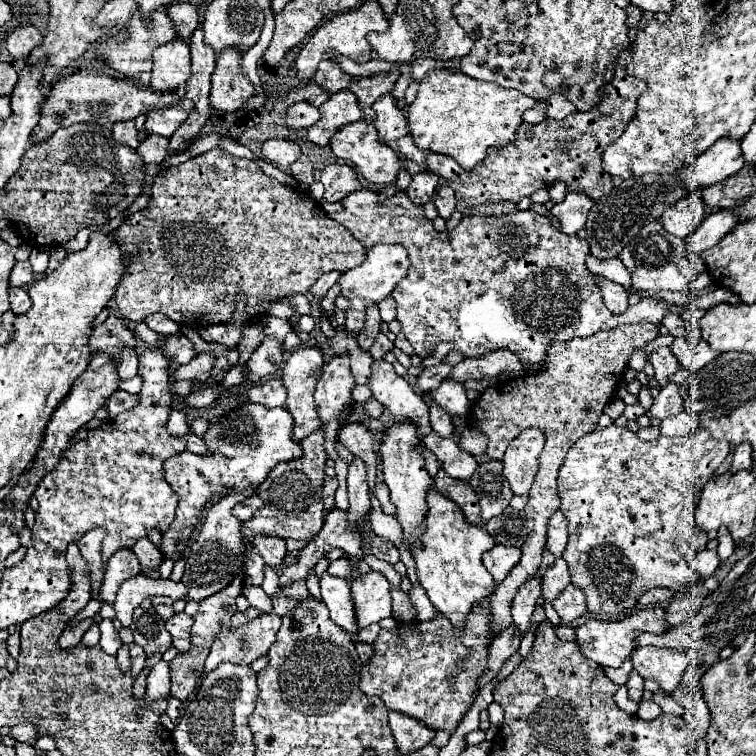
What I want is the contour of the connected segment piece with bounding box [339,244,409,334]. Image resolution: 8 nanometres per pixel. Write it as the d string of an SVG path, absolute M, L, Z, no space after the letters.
M375 244L367 250L367 258L361 266L343 272L339 278L339 286L341 286L341 294L349 298L351 308L345 312L345 330L359 334L363 324L365 324L365 308L369 304L379 304L383 298L387 298L393 288L399 284L399 280L405 276L409 268L409 258L403 246L387 246L387 244Z

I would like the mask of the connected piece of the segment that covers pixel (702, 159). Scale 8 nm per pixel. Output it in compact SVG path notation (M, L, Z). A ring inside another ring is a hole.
M719 138L693 164L683 166L677 172L677 176L683 176L685 184L707 188L737 174L743 166L745 166L745 158L739 140Z

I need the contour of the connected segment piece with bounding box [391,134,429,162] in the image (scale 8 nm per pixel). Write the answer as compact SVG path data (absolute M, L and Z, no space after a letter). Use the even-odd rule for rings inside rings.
M409 134L403 136L403 138L399 138L399 140L395 140L395 142L391 144L391 148L397 150L399 154L403 154L405 158L415 160L415 162L425 162L427 156L429 156L429 152L423 152L423 150L419 150L419 148L415 146L415 142L413 142L413 138L409 138Z

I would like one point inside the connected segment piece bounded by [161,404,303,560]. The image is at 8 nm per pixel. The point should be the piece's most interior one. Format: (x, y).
(252, 440)

